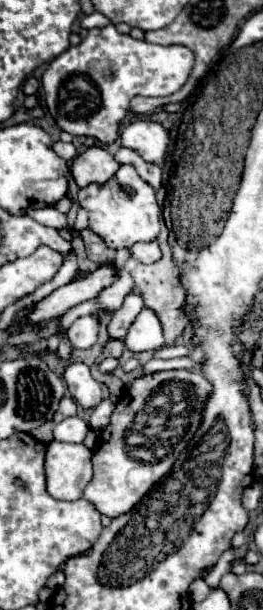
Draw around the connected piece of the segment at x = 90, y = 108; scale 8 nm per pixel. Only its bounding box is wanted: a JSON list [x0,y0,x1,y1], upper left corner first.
[42,25,194,145]

